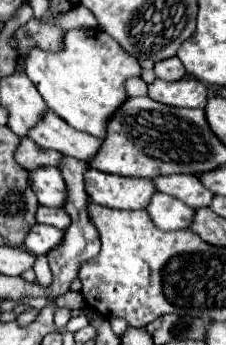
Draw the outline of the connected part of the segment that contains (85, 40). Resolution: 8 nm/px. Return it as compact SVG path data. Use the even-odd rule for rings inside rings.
M80 28L64 32L62 50L58 52L32 46L24 54L24 72L38 88L46 106L64 118L64 122L80 132L104 138L106 118L110 118L126 98L124 80L128 76L140 76L140 64L106 32L98 28Z

